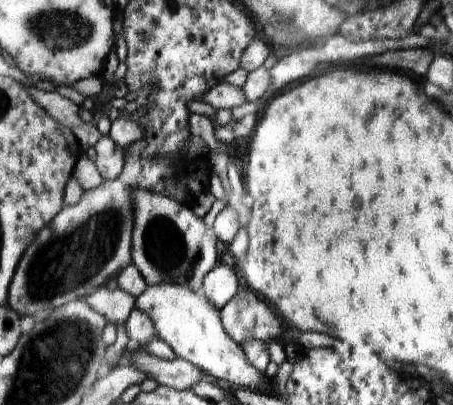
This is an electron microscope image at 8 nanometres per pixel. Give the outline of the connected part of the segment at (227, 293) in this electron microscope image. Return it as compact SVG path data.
M217 264L203 280L205 297L219 311L240 289L236 273L228 266Z

